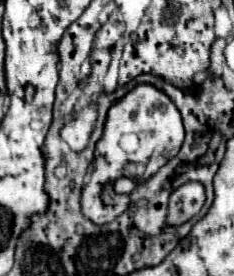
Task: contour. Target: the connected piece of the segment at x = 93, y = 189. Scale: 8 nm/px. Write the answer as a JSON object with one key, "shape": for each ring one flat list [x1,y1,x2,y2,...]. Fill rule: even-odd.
{"shape":[[141,83,133,87,125,97,117,99,107,111,103,135,95,145,91,179,81,193,83,215,97,225,105,225,128,211,131,208,129,196,115,193,113,182,125,174,129,176,130,167,132,177,148,173,150,178,173,155,179,153,183,139,185,139,185,129,181,113,177,111,177,105,161,89,149,83],[131,137,135,137,135,145,129,145]]}

